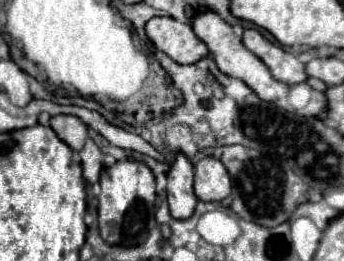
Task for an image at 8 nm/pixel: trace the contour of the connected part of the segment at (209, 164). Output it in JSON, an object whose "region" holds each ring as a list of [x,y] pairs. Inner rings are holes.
{"region":[[[203,157],[195,163],[195,195],[199,201],[213,203],[231,195],[231,179],[219,159]]]}

